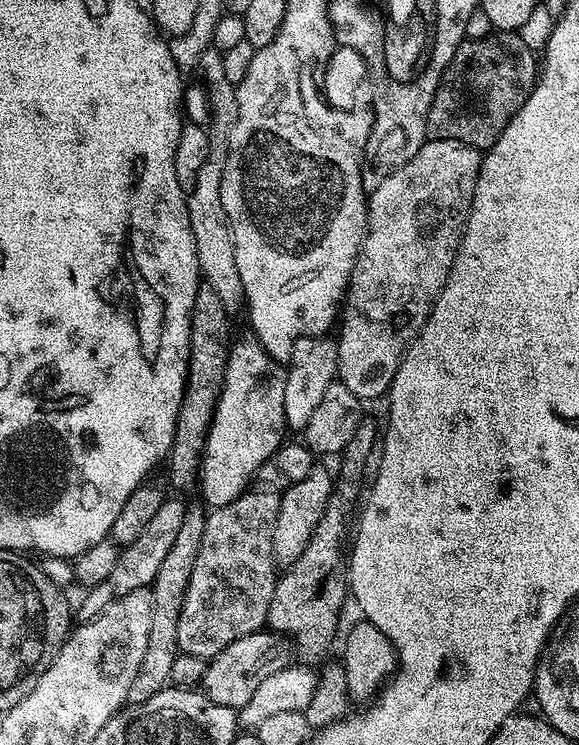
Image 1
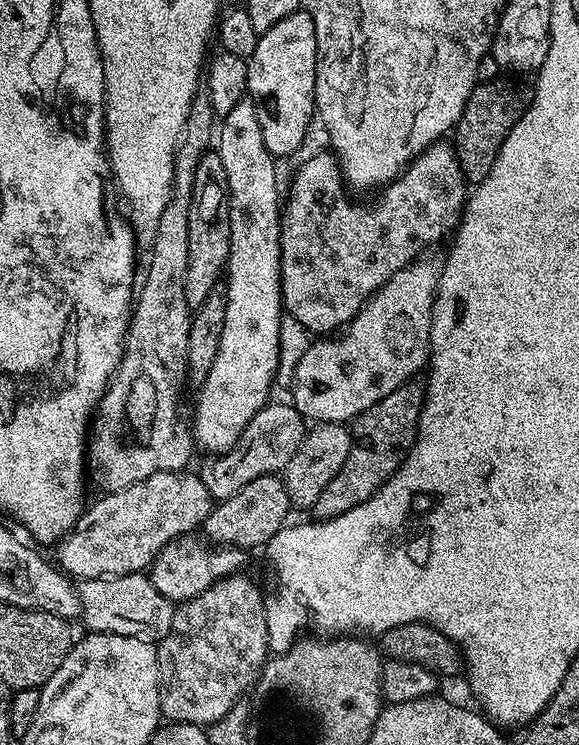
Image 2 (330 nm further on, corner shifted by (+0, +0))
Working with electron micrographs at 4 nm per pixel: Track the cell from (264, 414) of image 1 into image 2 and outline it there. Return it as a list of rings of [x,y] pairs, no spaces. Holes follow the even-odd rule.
[[[245,98],[230,110],[218,124],[218,155],[226,170],[224,183],[228,185],[228,213],[230,214],[230,254],[226,279],[222,284],[224,294],[224,321],[222,334],[213,356],[212,365],[203,373],[204,385],[196,396],[196,413],[190,416],[192,439],[197,449],[205,448],[208,454],[229,452],[246,426],[269,403],[268,391],[274,388],[276,369],[280,360],[279,322],[282,315],[280,298],[280,214],[282,211],[276,190],[277,161],[266,150],[262,126],[258,122],[258,108]]]

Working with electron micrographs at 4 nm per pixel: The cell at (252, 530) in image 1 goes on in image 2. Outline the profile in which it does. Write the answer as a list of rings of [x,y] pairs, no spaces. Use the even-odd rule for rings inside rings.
[[[242,575],[223,576],[200,593],[175,605],[172,629],[162,640],[164,652],[162,648],[160,662],[160,706],[169,721],[215,726],[224,719],[237,700],[245,695],[244,691],[255,680],[257,683],[261,679],[264,665],[270,659],[268,612],[264,609],[264,596],[259,586],[250,577]]]

